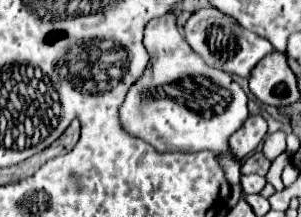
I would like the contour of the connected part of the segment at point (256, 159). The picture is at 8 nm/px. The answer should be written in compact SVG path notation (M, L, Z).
M254 153L252 157L246 159L246 163L242 165L242 173L258 173L258 175L266 175L270 169L270 161L262 155L262 153Z

